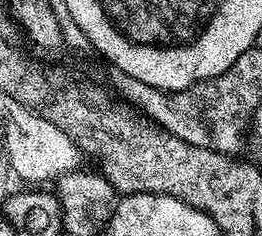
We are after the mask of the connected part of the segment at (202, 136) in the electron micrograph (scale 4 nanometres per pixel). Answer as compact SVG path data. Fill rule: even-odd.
M225 71L215 78L205 79L197 82L181 91L161 91L154 86L147 85L146 82L138 81L129 75L129 87L125 87L119 97L124 102L130 102L133 106L139 107L160 130L165 130L173 136L179 137L181 141L186 141L189 145L197 145L200 148L211 149L219 152L219 147L213 142L215 129L213 129L213 115L208 112L208 93L219 95L221 91L217 89L219 81L225 77ZM196 103L199 103L196 107Z

